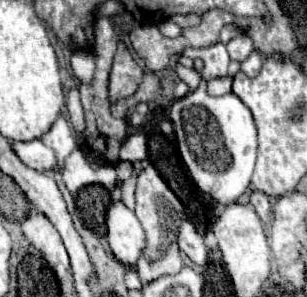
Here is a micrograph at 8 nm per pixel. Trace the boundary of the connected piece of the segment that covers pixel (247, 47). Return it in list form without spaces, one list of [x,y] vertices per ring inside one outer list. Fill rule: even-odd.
[[[241,33],[241,35],[237,35],[235,39],[231,39],[227,43],[227,51],[229,51],[231,59],[245,61],[249,57],[249,53],[253,51],[253,43],[251,43],[251,39],[245,33]]]

